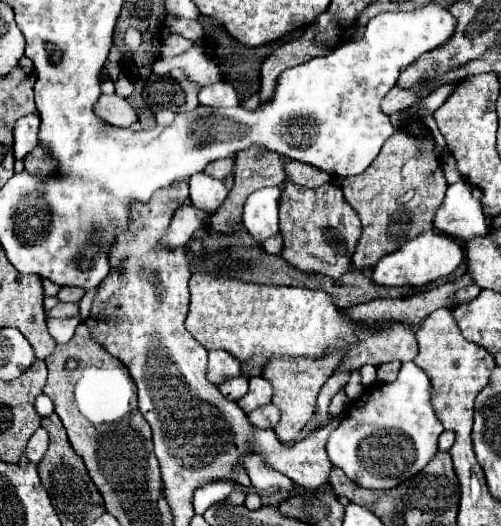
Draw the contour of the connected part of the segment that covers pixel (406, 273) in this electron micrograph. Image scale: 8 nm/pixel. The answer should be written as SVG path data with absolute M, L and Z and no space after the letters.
M429 229L421 233L419 237L411 239L409 243L405 243L395 253L389 253L387 257L383 257L373 269L373 281L379 285L389 285L389 287L405 287L405 285L421 287L425 283L431 283L439 277L453 273L459 267L461 259L463 259L463 249L459 247L457 241Z

